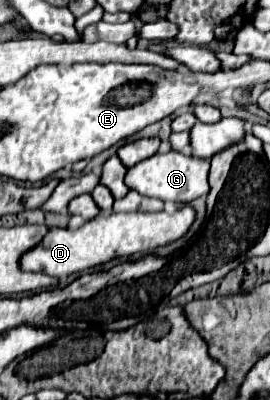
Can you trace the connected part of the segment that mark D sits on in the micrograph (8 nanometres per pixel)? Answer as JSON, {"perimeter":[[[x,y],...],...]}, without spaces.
{"perimeter":[[[185,205],[171,215],[165,211],[97,215],[79,229],[51,229],[49,235],[45,235],[45,239],[33,251],[25,253],[21,269],[39,271],[65,279],[71,273],[83,273],[119,257],[131,257],[135,253],[149,253],[157,247],[165,247],[181,239],[191,229],[193,221],[195,221],[195,209],[191,205]]]}

